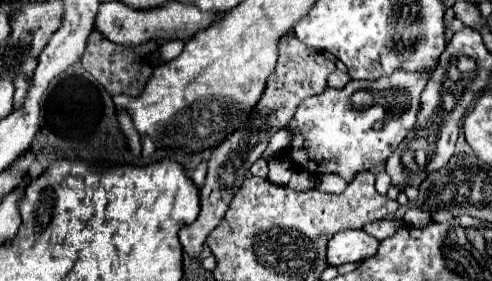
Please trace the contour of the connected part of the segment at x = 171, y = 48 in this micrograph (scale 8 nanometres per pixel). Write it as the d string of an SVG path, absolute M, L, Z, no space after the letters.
M166 40L162 46L160 46L160 60L168 62L172 58L176 58L184 48L184 40Z

